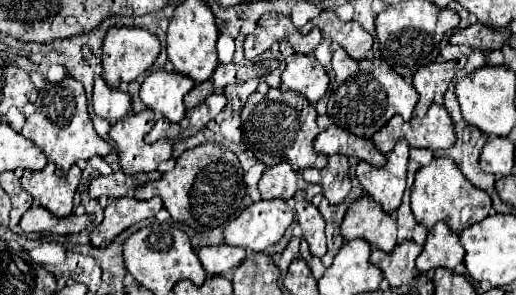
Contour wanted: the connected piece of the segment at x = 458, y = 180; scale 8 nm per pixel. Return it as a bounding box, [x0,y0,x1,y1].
[411,157,491,233]

